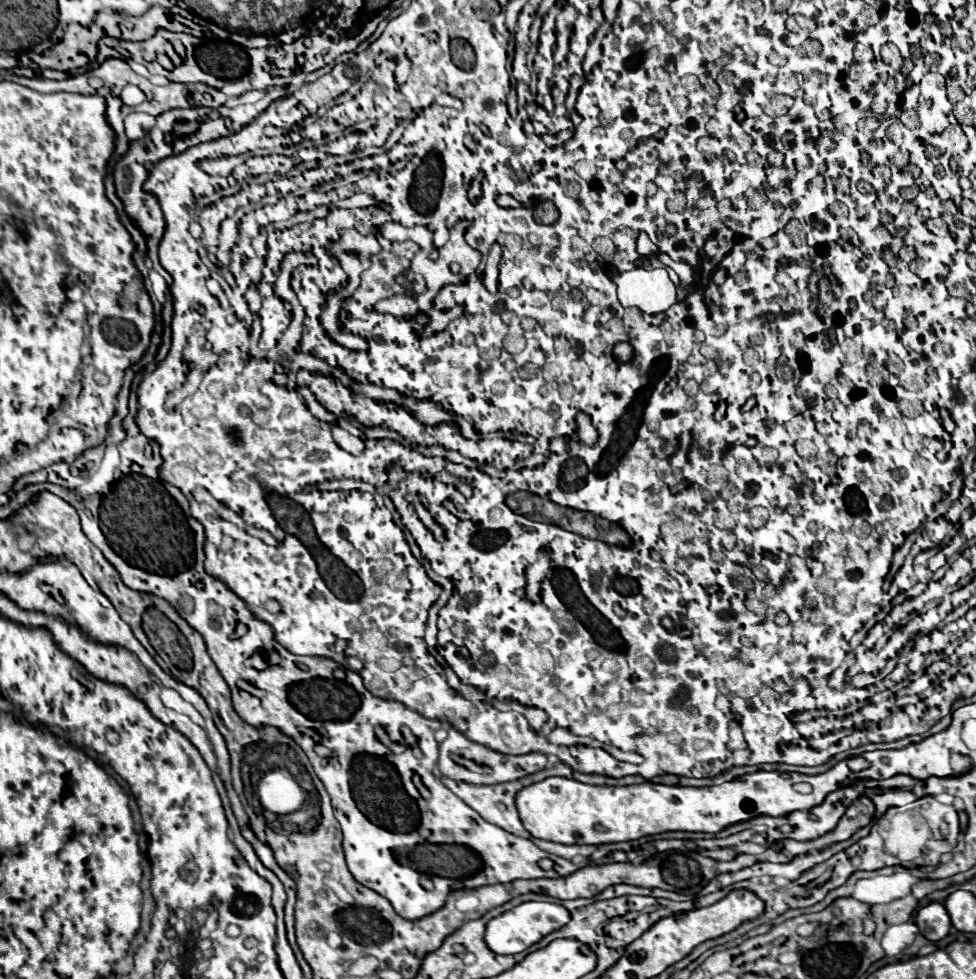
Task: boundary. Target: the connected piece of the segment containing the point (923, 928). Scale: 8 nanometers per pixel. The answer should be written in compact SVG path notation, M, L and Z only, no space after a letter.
M932 902L924 908L918 910L916 914L916 924L920 928L920 934L926 936L930 942L938 942L948 936L952 928L952 920L940 902Z

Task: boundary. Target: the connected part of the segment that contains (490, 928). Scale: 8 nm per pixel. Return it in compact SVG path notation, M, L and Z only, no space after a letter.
M524 902L496 918L492 918L486 924L486 944L492 952L496 954L518 954L524 952L526 948L530 948L532 944L540 942L544 936L548 936L550 932L562 928L564 924L570 922L570 912L562 906L562 904L554 904L554 902Z

